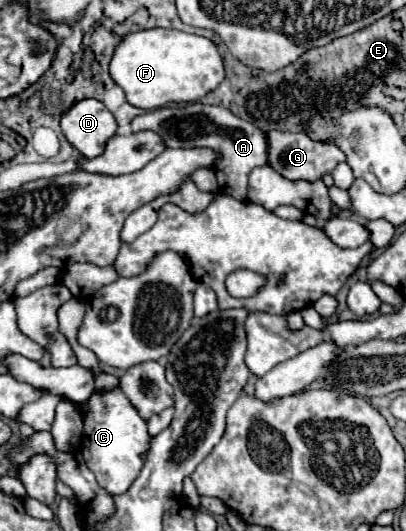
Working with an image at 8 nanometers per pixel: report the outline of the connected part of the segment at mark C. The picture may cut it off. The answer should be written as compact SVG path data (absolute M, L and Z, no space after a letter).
M115 387L111 391L95 391L89 397L89 409L83 419L81 453L87 467L95 473L97 483L109 495L121 495L131 487L143 467L143 453L149 447L149 433L145 419L131 405L127 395Z

